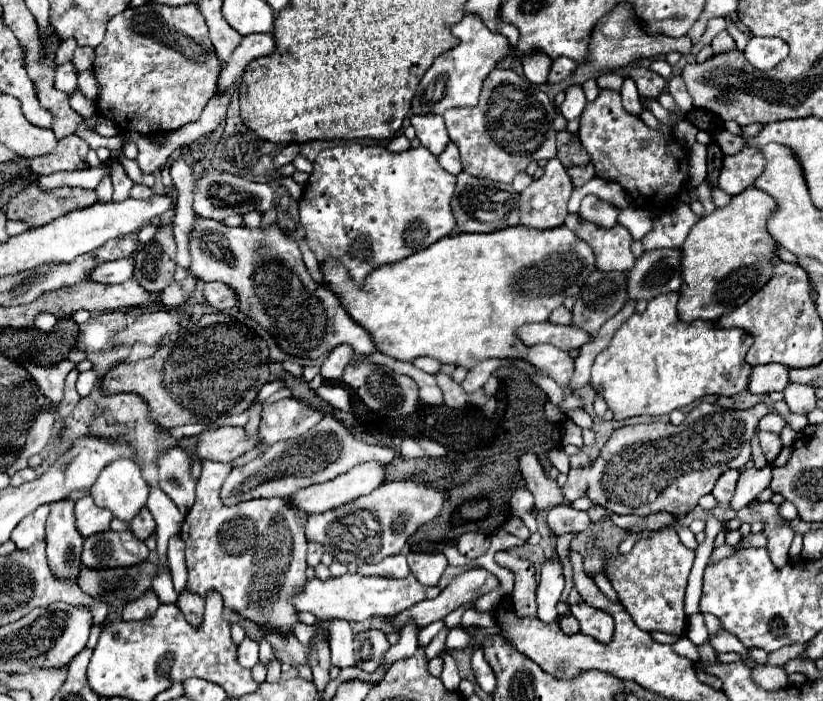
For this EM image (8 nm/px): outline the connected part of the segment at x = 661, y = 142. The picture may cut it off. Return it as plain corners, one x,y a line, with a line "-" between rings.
678,75
670,79
668,93
676,101
676,111
670,111
672,119
668,123
662,123
658,129
650,129
642,123
640,117
624,111
620,103
620,93
612,89
600,91
598,99
586,105
578,129
578,137
596,167
596,175
624,185
624,191
628,193
632,205
652,215
654,225
650,233
640,239
644,251
660,247
680,249
688,231
698,221
690,205
682,203
678,197
678,193
688,183
688,151
672,135
676,121
684,119
684,115
692,109
694,103
690,93
686,91
684,81

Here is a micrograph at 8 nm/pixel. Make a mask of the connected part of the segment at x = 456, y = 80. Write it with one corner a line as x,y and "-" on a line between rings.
466,13
460,23
452,25
452,35
456,35
460,39
458,47
442,53
432,63
428,73
422,77
422,81
418,85
418,91
416,91
414,99
412,99
410,115
412,113
442,115
444,109
448,109
448,107
472,107
472,105
478,105
478,95
480,95
480,89
482,89
482,81
510,53
508,39
502,33
492,33
484,25
482,17
474,15
474,13

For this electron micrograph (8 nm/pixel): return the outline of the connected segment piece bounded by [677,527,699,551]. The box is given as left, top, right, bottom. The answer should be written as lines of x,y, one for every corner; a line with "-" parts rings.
688,527
680,528
677,534
682,541
682,543
689,549
695,551
698,548
698,543
695,539
695,535
690,531

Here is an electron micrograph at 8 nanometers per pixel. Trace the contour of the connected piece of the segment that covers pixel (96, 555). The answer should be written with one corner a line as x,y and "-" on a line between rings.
102,531
84,539
82,563
92,569
130,567
148,559
148,547
132,531

